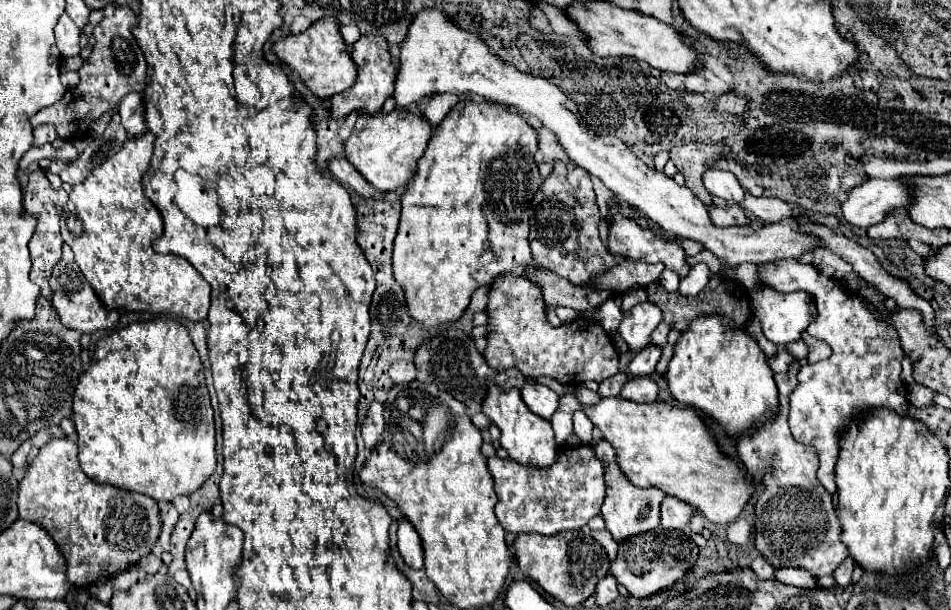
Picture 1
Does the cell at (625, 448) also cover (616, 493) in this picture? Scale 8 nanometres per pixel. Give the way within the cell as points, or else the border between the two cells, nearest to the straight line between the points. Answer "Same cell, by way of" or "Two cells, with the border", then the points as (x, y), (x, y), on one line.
Two cells, with the border (602, 438), (612, 445), (613, 450), (616, 452), (616, 461), (622, 473), (634, 485), (643, 488), (657, 487), (665, 493), (665, 496)

